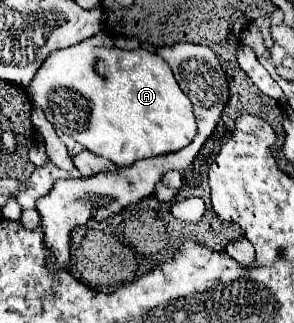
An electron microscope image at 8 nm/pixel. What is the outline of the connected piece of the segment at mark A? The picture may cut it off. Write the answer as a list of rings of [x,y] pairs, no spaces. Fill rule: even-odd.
[[[94,34],[76,46],[54,50],[26,88],[32,104],[46,114],[50,124],[64,126],[78,144],[96,156],[108,158],[118,168],[130,166],[142,158],[170,154],[188,146],[196,136],[192,102],[180,90],[170,66],[158,54],[144,48],[124,52],[112,44],[104,44],[104,40],[104,36],[100,38],[100,34]]]

